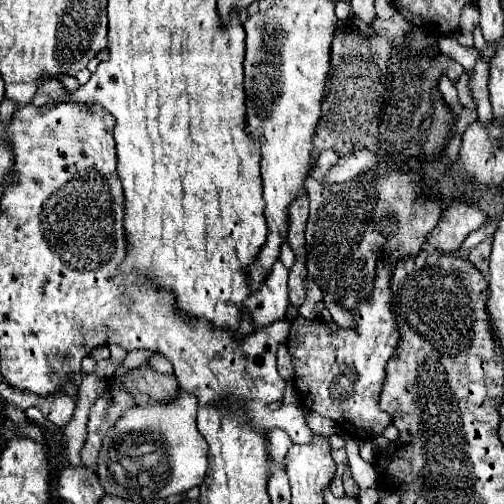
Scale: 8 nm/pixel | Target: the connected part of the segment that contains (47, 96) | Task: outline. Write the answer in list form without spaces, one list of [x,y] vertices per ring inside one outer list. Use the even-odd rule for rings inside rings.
[[[45,80],[35,98],[33,98],[33,104],[35,106],[45,106],[49,100],[63,100],[65,96],[69,96],[69,90],[65,86],[61,86],[57,80]]]

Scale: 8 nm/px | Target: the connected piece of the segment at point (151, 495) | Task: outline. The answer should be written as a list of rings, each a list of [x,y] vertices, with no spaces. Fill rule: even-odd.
[[[181,390],[181,396],[177,400],[173,400],[173,404],[169,402],[169,404],[153,404],[147,408],[143,408],[143,406],[129,408],[121,416],[121,420],[103,438],[97,476],[99,476],[99,482],[105,488],[105,492],[127,498],[127,500],[153,502],[153,500],[163,500],[173,494],[187,492],[193,486],[199,486],[207,472],[207,448],[209,446],[205,444],[203,436],[197,432],[195,418],[197,418],[197,398],[185,390]],[[139,432],[145,440],[159,444],[159,448],[153,452],[145,452],[145,446],[143,446],[139,452]]]

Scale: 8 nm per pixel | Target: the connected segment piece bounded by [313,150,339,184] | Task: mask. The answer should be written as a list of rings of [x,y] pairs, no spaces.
[[[323,150],[321,154],[321,176],[313,176],[315,180],[319,180],[321,184],[323,184],[323,180],[325,180],[325,176],[327,176],[327,172],[335,166],[335,162],[339,160],[339,156],[335,154],[335,152],[331,152],[331,150]]]

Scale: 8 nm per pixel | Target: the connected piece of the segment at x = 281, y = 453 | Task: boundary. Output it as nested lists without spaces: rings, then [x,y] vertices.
[[[273,430],[271,436],[269,436],[269,442],[271,442],[271,448],[273,448],[271,454],[277,458],[277,462],[283,462],[287,450],[289,450],[291,444],[293,444],[293,440],[289,438],[289,434],[283,432],[283,430]]]

